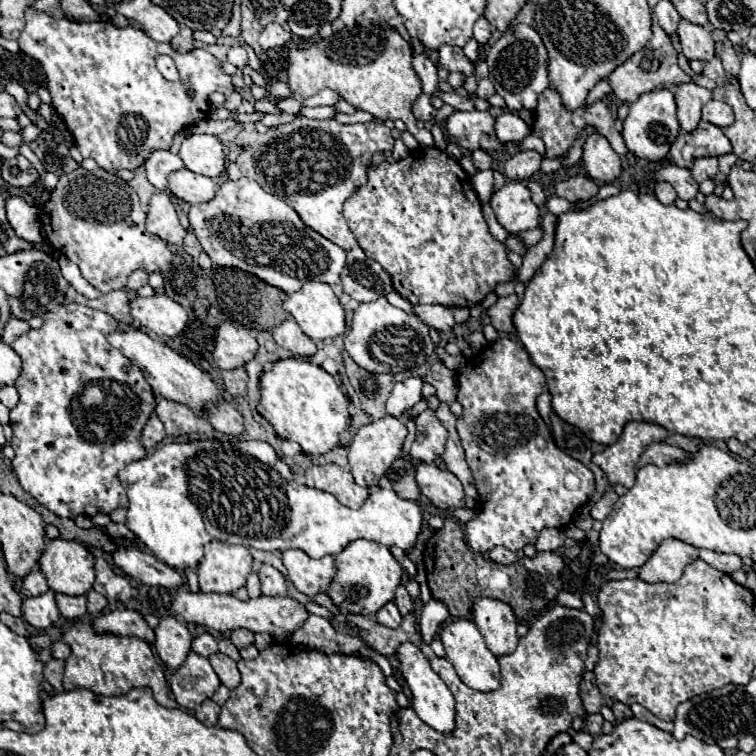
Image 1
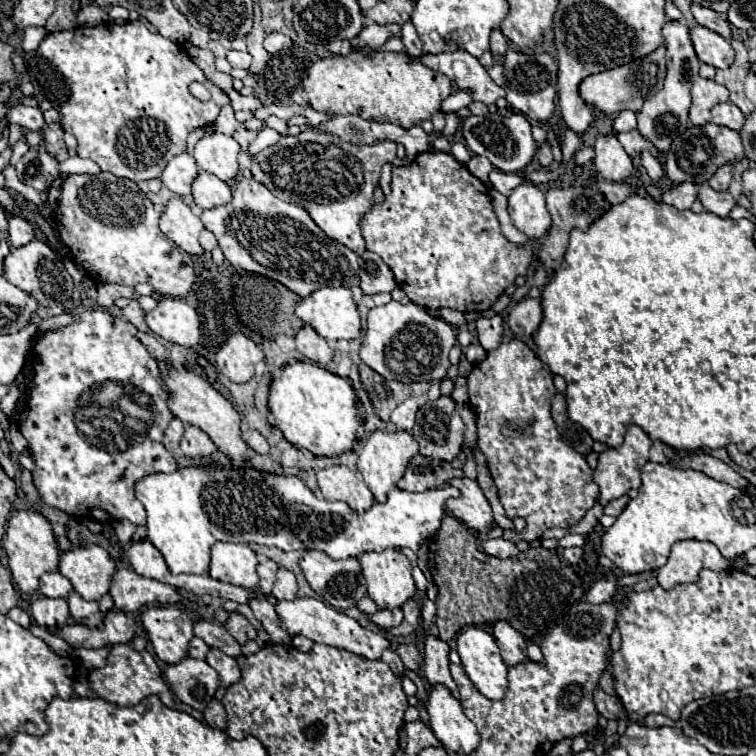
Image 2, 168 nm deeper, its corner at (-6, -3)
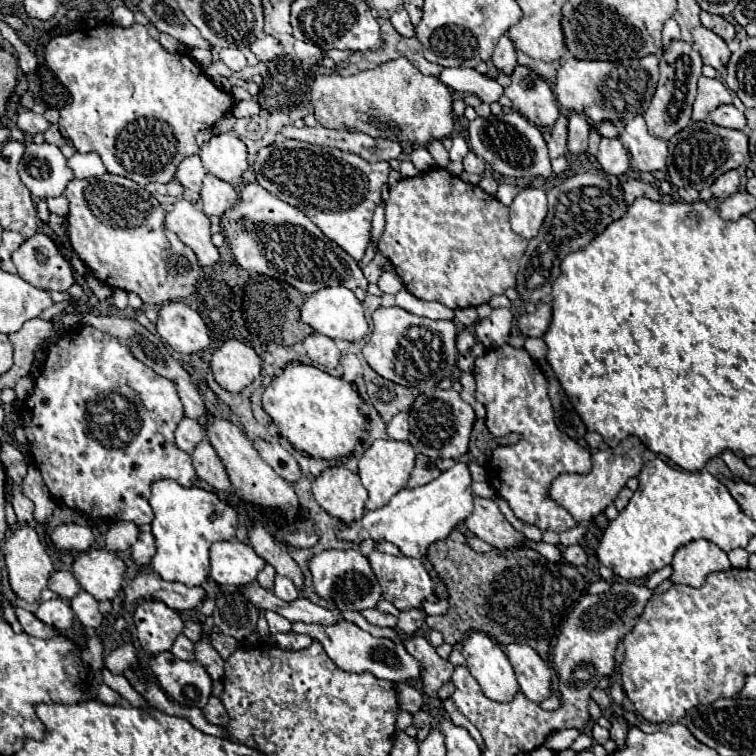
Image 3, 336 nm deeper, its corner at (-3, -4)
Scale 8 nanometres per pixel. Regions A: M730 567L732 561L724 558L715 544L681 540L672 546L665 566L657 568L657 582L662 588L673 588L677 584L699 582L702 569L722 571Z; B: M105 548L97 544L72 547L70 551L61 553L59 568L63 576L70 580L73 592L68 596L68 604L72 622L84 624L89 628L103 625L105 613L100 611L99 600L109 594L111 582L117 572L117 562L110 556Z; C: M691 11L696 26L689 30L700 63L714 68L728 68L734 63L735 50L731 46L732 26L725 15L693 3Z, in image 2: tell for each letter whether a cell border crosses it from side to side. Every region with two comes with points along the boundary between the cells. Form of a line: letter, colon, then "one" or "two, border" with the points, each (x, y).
A: one
B: two, border (73, 591), (77, 591), (85, 599), (98, 601)
C: two, border (696, 23), (712, 29), (728, 41)

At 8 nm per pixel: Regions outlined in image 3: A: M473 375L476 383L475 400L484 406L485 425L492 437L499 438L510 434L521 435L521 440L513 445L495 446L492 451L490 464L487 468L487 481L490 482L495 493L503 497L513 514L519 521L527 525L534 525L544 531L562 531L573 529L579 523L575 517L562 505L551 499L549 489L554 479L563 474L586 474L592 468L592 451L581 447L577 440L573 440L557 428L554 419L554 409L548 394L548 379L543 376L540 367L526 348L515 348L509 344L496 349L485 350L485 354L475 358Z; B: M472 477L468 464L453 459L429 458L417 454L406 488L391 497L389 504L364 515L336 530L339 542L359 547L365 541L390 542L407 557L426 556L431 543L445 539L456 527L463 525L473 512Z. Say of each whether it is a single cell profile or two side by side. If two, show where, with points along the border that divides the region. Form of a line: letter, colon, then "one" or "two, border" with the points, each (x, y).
A: one
B: two, border (457, 461), (453, 466), (441, 472), (429, 482), (413, 488), (406, 488)

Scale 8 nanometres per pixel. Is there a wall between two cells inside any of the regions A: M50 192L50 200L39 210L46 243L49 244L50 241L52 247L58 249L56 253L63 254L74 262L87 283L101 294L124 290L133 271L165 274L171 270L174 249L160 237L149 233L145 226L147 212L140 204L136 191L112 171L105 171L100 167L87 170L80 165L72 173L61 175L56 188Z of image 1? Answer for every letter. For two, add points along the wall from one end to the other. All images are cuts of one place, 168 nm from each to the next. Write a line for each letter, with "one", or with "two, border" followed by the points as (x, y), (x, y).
A: one

